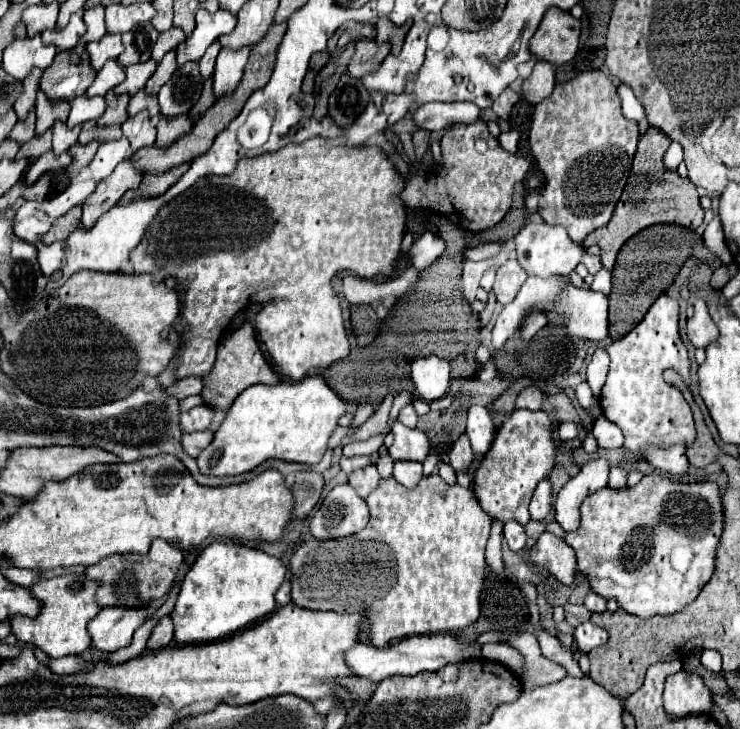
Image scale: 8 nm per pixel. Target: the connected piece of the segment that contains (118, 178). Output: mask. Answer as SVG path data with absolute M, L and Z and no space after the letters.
M122 161L110 177L106 177L94 191L94 195L82 205L82 227L90 229L104 213L108 213L120 197L140 185L142 173L138 173L130 161Z

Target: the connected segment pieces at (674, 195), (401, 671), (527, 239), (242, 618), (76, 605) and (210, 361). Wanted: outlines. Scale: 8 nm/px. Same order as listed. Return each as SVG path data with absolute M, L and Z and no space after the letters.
M650 127L646 135L640 137L638 143L638 151L634 155L634 163L632 163L632 171L628 177L628 183L624 187L624 193L612 213L612 219L608 221L606 227L600 227L596 231L592 231L586 241L584 247L590 245L598 245L602 249L602 265L606 269L612 269L618 257L618 251L622 249L622 245L636 235L638 231L656 225L656 223L676 223L688 229L698 229L704 221L704 209L700 207L700 195L694 183L690 183L688 179L682 179L678 175L678 171L666 169L664 167L664 154L671 144L668 137L658 129Z
M416 635L402 641L388 643L384 647L374 647L368 643L358 643L346 653L346 663L358 677L366 677L374 683L390 675L414 675L420 671L436 671L448 663L460 663L480 657L480 647L466 637L452 637L452 635Z
M530 221L514 239L516 239L518 263L526 269L528 275L540 275L540 277L568 275L570 271L576 269L576 265L582 261L582 255L584 255L584 249L580 245L574 245L574 241L570 241L566 229L562 229L558 225Z
M234 541L206 545L182 581L172 611L174 639L178 643L214 641L258 621L276 609L276 591L286 579L286 565L260 549Z
M68 573L62 577L44 579L30 587L36 599L42 601L42 611L38 617L12 617L12 633L30 645L36 645L42 649L48 657L64 657L64 655L78 655L90 649L90 633L86 629L86 623L90 617L96 617L100 613L100 605L96 603L96 591L98 581L88 581L80 573Z
M314 137L308 139L300 145L286 145L284 149L276 153L266 153L254 159L244 157L236 171L224 177L218 175L208 175L202 177L194 187L190 187L186 193L178 195L172 199L160 213L158 217L148 225L146 235L142 243L132 251L132 273L150 273L154 281L168 281L172 285L172 275L176 275L176 281L182 281L186 287L186 307L180 313L178 319L178 329L182 333L182 349L180 353L180 363L178 363L178 375L188 377L188 375L200 375L204 377L210 367L214 367L216 361L217 348L226 336L241 327L244 321L250 321L256 331L257 338L266 345L270 357L274 363L280 367L280 373L288 379L302 379L308 369L314 367L328 367L330 363L344 359L350 351L346 331L344 331L344 319L340 307L340 301L332 288L332 279L338 271L354 271L358 277L372 279L376 275L392 275L396 261L400 257L400 245L402 237L406 231L406 207L400 201L400 193L404 189L404 177L396 171L396 167L390 163L388 155L380 147L348 147L344 141L334 141L334 139L322 139Z

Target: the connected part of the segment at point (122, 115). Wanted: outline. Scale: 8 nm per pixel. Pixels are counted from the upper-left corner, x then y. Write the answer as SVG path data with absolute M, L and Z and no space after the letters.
M112 91L106 93L106 111L104 111L104 115L96 121L96 125L100 125L100 127L122 125L122 121L128 119L128 115L126 115L128 99L130 99L128 95L114 95Z

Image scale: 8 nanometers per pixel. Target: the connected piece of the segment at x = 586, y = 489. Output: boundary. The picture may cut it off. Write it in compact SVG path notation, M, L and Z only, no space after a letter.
M598 457L590 463L586 463L576 477L572 477L558 493L556 497L556 521L562 525L566 533L572 533L578 527L580 521L580 503L590 493L606 487L608 483L608 461L604 457Z

